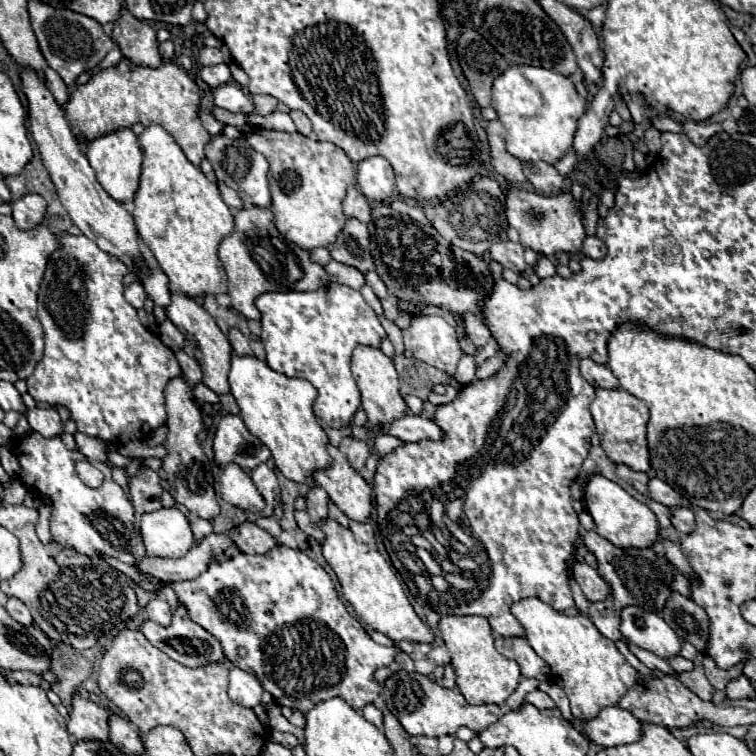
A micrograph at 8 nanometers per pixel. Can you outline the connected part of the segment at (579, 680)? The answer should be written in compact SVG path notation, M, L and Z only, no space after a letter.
M525 598L513 604L511 612L525 628L525 638L531 648L549 664L551 680L565 690L577 720L585 722L597 718L601 708L617 706L625 692L637 684L639 672L623 658L611 640L605 640L605 636L597 632L595 624L585 614L565 616L539 598Z

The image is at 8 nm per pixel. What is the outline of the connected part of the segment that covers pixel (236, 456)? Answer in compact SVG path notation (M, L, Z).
M235 414L221 418L213 440L213 452L219 466L235 462L243 470L253 470L257 464L271 458L269 448L257 436L253 436L245 428L241 416Z

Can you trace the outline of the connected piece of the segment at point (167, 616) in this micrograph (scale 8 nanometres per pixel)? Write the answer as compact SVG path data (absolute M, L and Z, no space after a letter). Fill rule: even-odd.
M151 598L149 604L145 606L147 610L147 618L161 624L161 626L169 626L171 624L171 610L169 604L163 598Z

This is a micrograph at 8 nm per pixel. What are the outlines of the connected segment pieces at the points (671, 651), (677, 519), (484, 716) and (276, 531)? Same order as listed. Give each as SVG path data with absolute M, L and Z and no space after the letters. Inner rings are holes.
M627 606L621 612L621 634L635 646L669 660L679 656L681 640L671 626L655 612L645 612L637 606Z
M675 508L675 510L671 510L671 522L673 522L675 530L689 534L695 528L695 514L689 508Z
M395 672L391 678L387 678L387 682L383 684L383 700L387 702L389 710L395 714L397 710L397 720L401 722L401 726L411 734L411 736L431 736L431 738L439 738L439 736L453 736L457 732L457 728L467 726L475 732L485 730L489 724L497 722L503 714L517 710L523 704L525 694L533 692L537 689L539 682L533 678L523 678L521 684L517 686L517 690L509 696L509 700L501 706L495 704L481 704L481 706L471 706L461 692L457 690L447 690L443 686L439 686L435 680L431 680L429 676L417 674L417 672Z
M271 516L271 518L259 518L257 522L255 522L259 528L263 528L263 530L267 530L271 536L275 536L275 538L279 538L279 534L283 532L283 528L279 526L279 522Z

